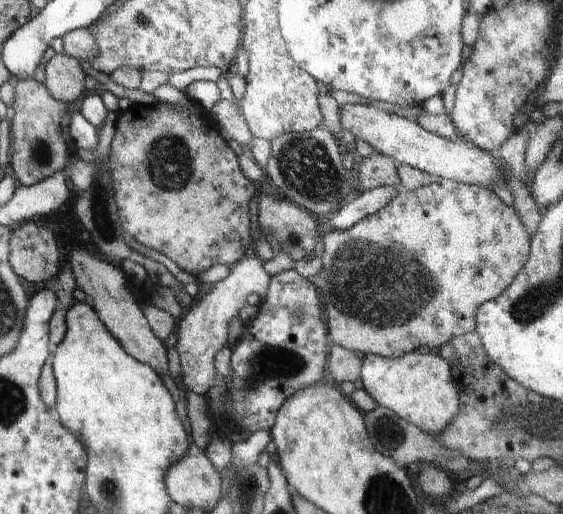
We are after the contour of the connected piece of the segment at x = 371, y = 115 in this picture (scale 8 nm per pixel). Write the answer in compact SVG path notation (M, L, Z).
M344 104L341 109L342 129L348 129L356 139L373 146L374 151L390 156L397 165L406 164L433 177L443 177L480 187L492 187L498 180L505 179L493 154L464 138L452 141L426 131L418 122L398 114L391 114L370 104Z

